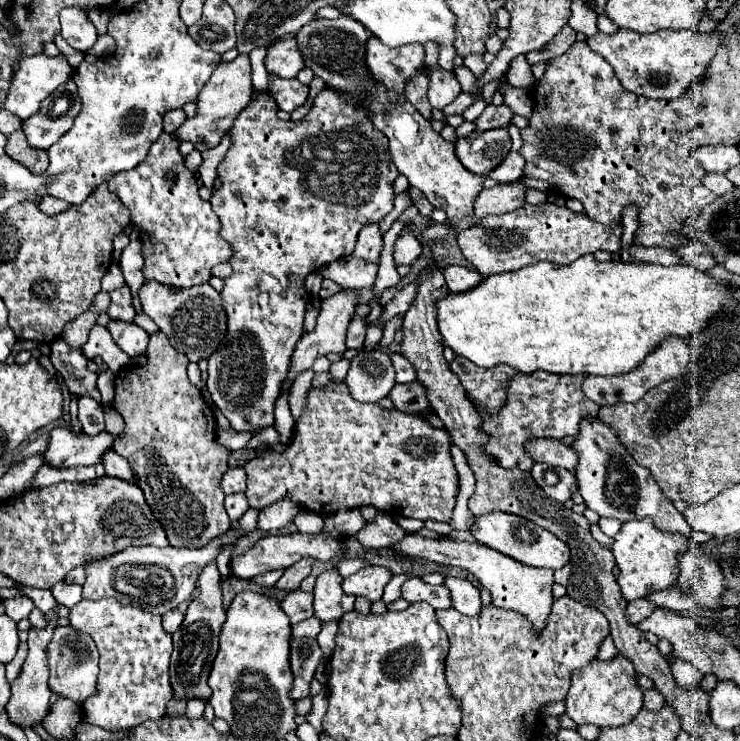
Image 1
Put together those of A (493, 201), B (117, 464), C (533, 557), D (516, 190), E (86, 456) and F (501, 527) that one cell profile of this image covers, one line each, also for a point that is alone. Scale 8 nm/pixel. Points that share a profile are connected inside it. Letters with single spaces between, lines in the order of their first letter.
A D
B
C F
E

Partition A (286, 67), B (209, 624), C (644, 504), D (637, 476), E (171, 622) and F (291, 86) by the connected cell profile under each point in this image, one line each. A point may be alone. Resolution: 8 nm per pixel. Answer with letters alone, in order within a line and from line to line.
A
B
C D
E
F

